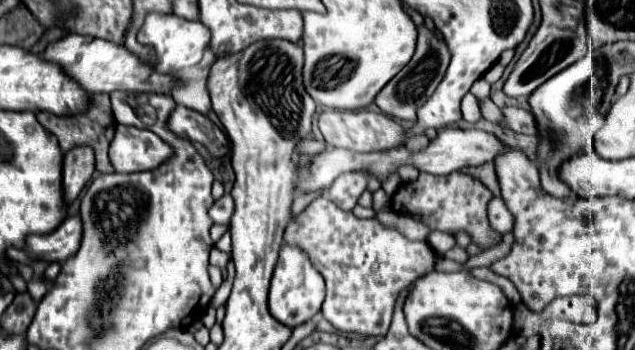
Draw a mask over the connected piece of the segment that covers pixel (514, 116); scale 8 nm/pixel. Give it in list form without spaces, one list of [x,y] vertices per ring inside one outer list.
[[[503,108],[505,114],[505,128],[511,128],[521,134],[537,134],[535,116],[523,108]]]

